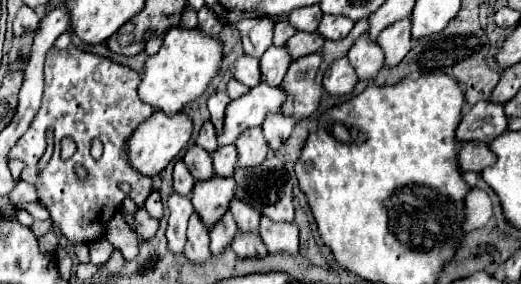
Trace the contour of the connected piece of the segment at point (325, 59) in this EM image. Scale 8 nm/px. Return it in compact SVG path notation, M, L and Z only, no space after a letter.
M369 18L359 20L359 22L355 22L355 26L353 26L353 30L349 32L349 36L345 36L345 38L341 38L341 40L327 40L321 50L317 50L317 52L313 52L313 54L307 54L307 56L301 56L299 60L293 60L293 62L291 62L287 74L285 74L285 78L283 78L283 82L281 82L281 90L285 92L285 100L283 100L283 108L281 108L281 110L283 110L287 116L295 116L297 120L301 120L301 118L311 116L311 114L317 110L319 100L321 100L321 94L323 94L323 84L321 84L321 82L323 82L323 74L325 74L327 66L329 66L333 60L337 60L337 58L341 58L341 56L347 56L347 52L349 52L349 48L353 46L353 42L355 42L361 34L365 34L367 28L369 28Z

